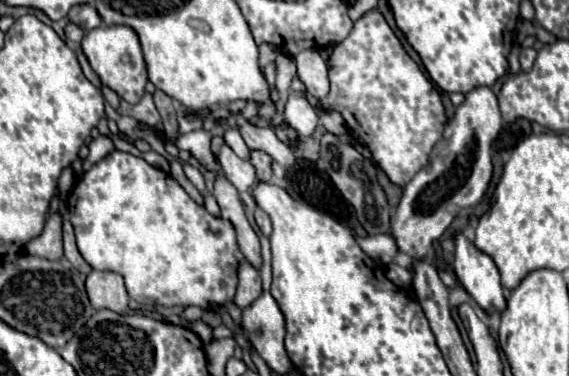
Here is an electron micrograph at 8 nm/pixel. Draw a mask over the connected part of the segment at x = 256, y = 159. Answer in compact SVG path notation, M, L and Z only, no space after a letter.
M250 149L250 159L248 161L256 169L256 181L268 183L272 179L272 163L274 163L274 159L266 151Z

